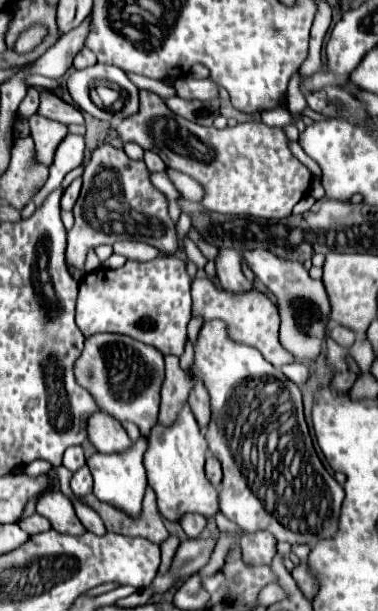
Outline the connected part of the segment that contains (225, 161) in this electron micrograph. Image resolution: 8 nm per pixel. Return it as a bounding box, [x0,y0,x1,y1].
[117,89,311,219]

